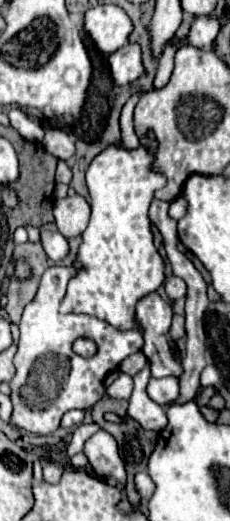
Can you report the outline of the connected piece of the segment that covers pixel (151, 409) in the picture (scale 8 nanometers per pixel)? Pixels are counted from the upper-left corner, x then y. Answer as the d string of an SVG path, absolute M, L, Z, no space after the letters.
M148 366L134 376L134 390L130 396L128 416L134 418L138 424L142 424L142 428L152 430L152 432L160 432L168 420L166 420L164 408L158 406L154 400L150 400L150 396L146 394L148 380L150 380Z

